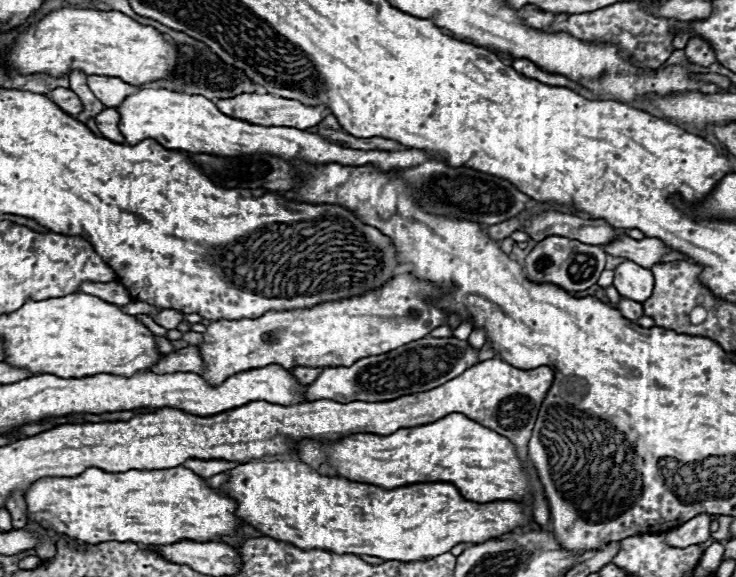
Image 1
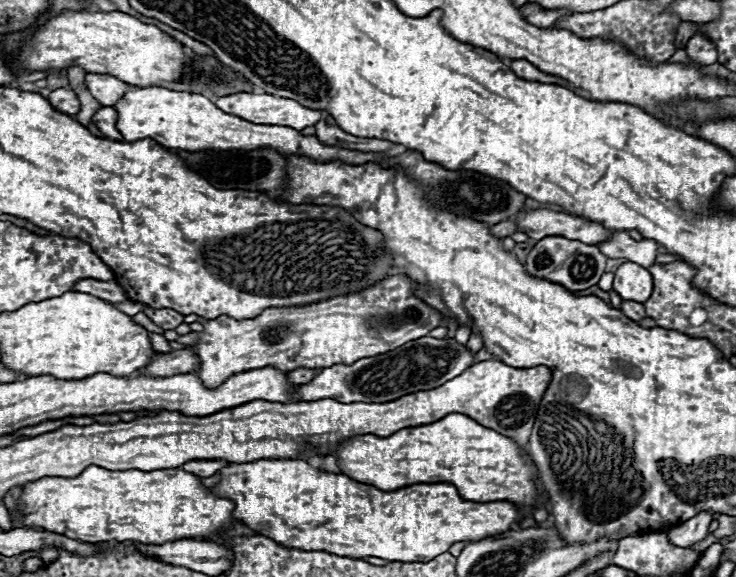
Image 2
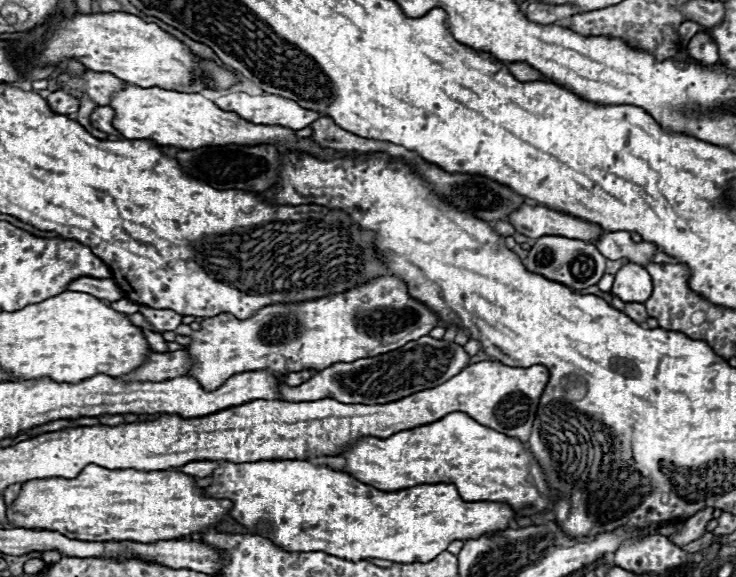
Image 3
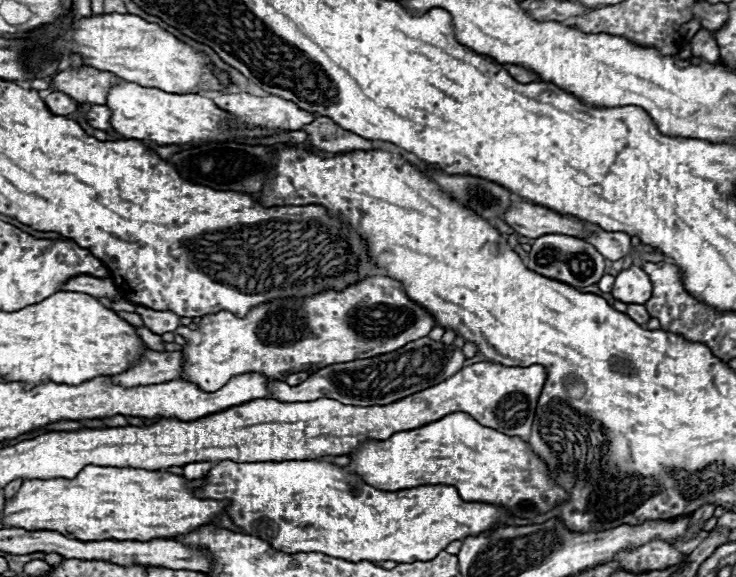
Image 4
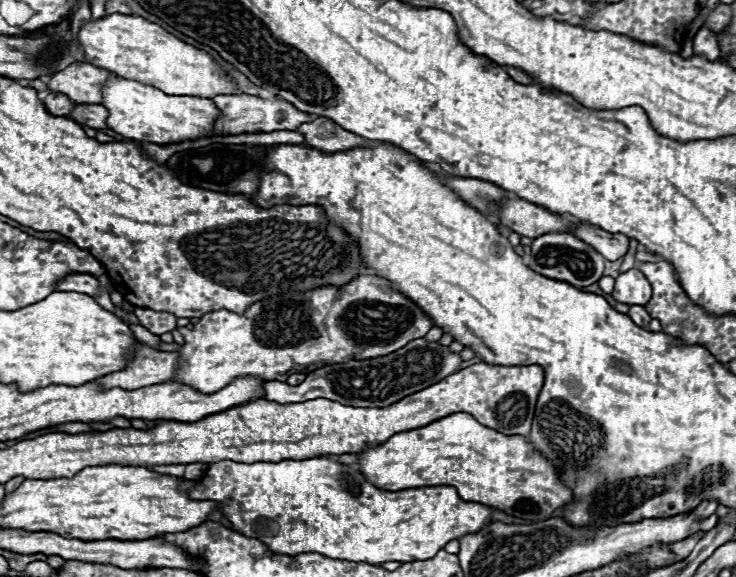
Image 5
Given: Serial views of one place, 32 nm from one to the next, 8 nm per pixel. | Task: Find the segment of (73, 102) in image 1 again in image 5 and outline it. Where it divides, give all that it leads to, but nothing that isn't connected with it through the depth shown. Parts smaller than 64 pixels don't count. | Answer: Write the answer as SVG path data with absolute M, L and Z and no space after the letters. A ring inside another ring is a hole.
M50 92L42 102L44 102L46 110L48 110L52 116L68 116L70 110L74 108L74 102L68 100L68 96L64 96L64 94L60 94L60 92Z

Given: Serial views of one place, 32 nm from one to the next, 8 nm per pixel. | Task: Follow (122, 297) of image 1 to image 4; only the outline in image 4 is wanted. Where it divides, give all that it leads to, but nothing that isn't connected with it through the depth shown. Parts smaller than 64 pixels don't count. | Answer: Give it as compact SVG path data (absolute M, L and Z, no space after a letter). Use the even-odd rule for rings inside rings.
M72 276L70 280L66 280L62 284L62 290L66 292L84 292L84 294L90 294L94 298L102 298L102 296L108 296L108 298L114 298L118 294L116 286L112 284L112 278L106 278L106 280L100 280L100 278L94 278L94 276Z

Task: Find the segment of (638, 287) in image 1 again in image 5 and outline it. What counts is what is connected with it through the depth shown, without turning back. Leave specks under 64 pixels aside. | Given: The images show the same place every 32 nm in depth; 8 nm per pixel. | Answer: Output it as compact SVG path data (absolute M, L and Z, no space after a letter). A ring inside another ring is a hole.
M632 268L616 278L612 296L622 304L646 306L648 300L652 298L652 286L638 268Z

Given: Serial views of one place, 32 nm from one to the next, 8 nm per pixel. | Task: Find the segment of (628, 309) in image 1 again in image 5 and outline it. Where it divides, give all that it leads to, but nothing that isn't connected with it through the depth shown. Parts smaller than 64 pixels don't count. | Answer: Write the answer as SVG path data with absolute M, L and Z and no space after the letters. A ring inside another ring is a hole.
M630 306L628 316L634 320L636 326L642 326L642 328L646 328L650 324L650 320L652 320L650 314L644 310L644 306Z

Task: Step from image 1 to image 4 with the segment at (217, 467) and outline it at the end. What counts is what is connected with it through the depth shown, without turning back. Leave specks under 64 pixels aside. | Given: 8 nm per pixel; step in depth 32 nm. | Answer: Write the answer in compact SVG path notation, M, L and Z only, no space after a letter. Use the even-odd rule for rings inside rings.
M192 462L192 464L186 464L186 466L184 466L184 476L186 476L188 480L204 478L204 476L210 472L212 466L214 466L212 462Z

